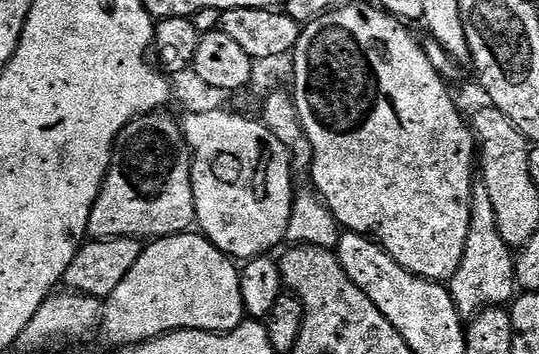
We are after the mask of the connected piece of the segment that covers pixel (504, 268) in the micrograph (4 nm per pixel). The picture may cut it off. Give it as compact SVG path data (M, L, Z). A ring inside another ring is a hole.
M480 181L474 182L471 221L467 225L463 261L459 261L459 269L455 269L447 281L449 296L451 301L455 301L455 309L461 314L462 320L474 319L479 312L488 311L490 307L501 307L505 302L508 304L518 294L516 264L514 248L509 247L507 241L503 241L503 233L499 233L499 221L495 221L495 205L491 202L491 193L487 193L487 185Z

